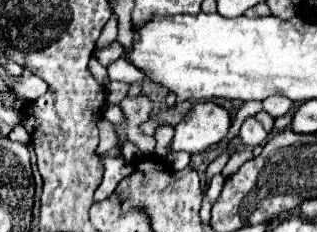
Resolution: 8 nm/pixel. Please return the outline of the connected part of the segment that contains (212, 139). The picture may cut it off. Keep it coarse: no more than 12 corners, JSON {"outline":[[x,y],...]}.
{"outline":[[193,105],[175,127],[173,151],[203,153],[231,129],[231,113]]}

